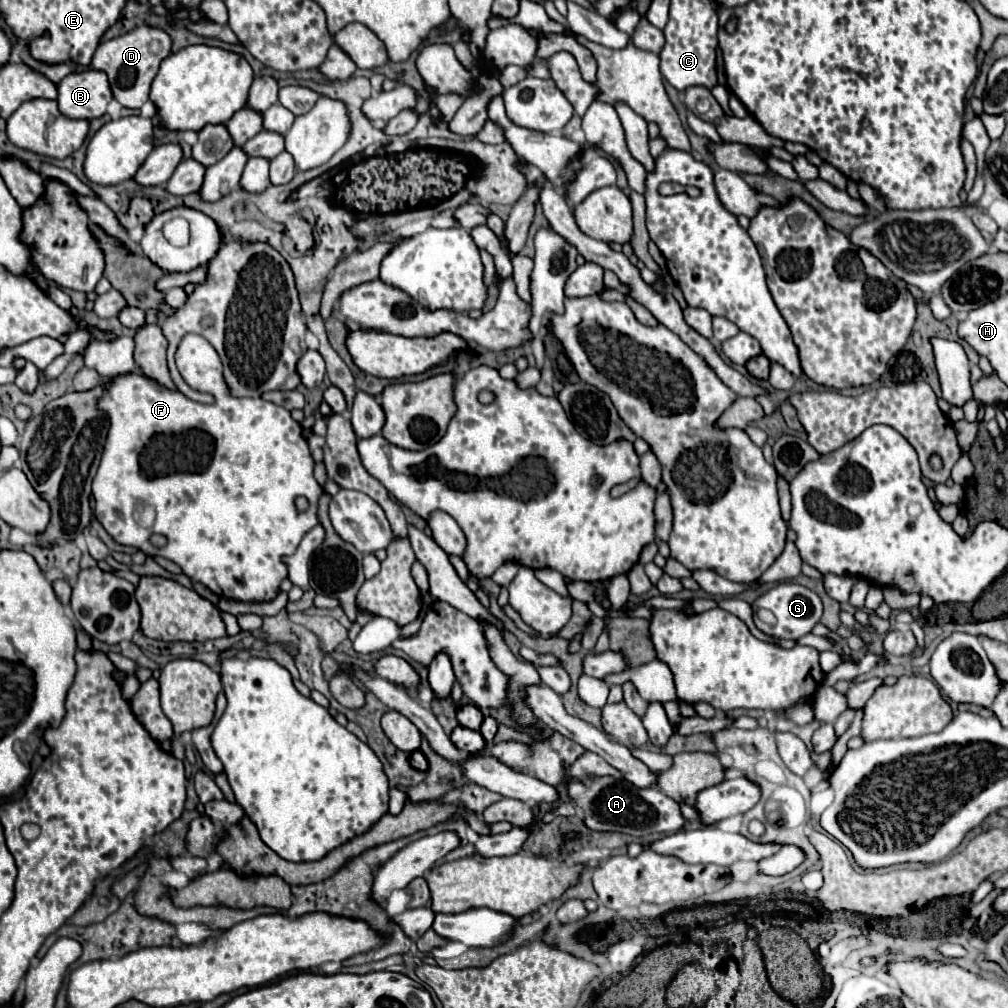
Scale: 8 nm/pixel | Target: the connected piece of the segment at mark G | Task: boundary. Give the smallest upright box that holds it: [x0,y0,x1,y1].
[753,582,823,640]

